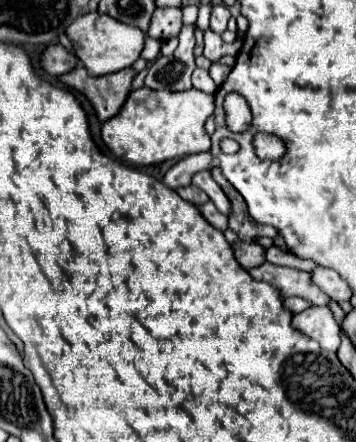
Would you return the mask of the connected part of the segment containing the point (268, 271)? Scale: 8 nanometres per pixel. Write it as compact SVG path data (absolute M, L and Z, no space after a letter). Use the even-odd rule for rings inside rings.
M266 262L260 268L252 268L250 274L254 280L262 280L262 282L268 282L274 288L278 288L282 298L300 296L300 298L308 300L312 306L328 306L328 302L330 302L330 298L324 292L320 292L320 288L314 288L310 284L308 272Z

